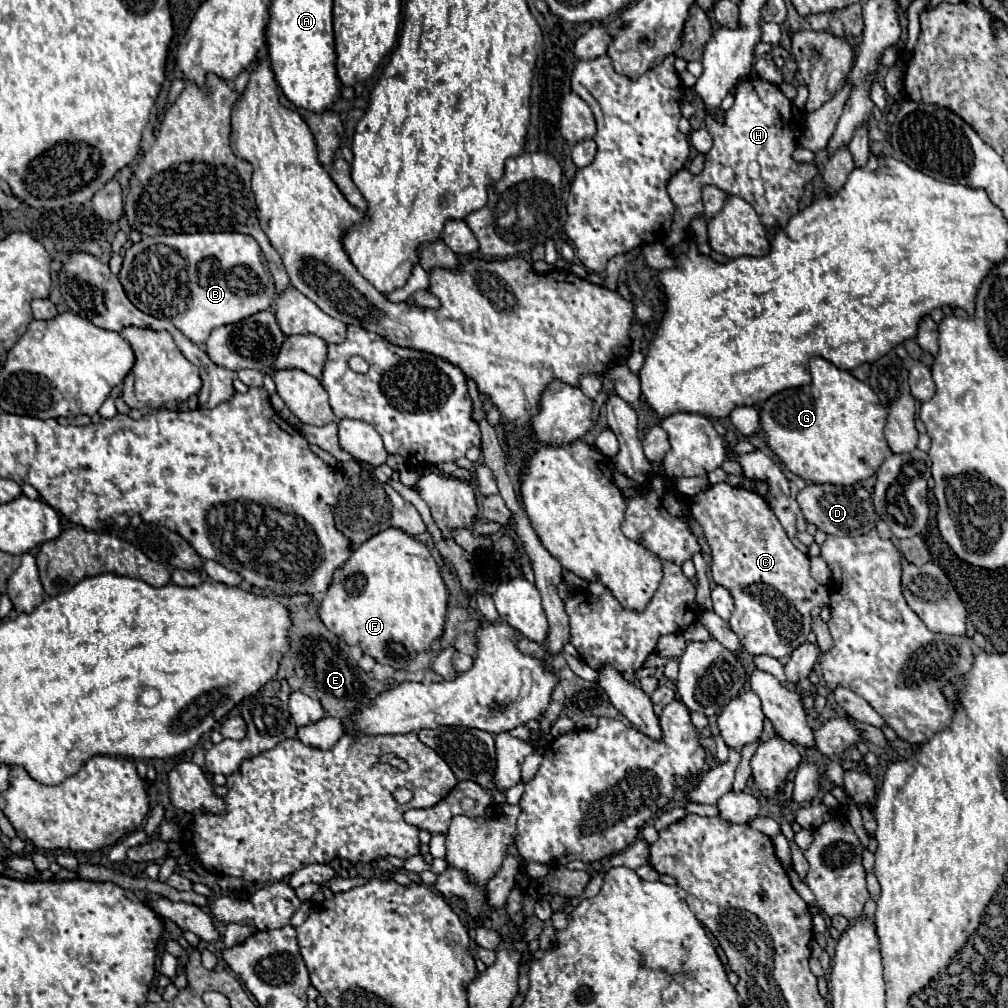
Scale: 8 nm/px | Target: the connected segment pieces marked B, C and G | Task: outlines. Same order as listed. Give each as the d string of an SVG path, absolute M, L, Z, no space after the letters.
M239 232L145 238L125 252L119 282L141 312L171 320L193 344L203 344L213 328L267 310L275 292L259 244Z
M727 482L713 484L693 498L691 516L703 526L707 542L711 546L713 580L721 586L727 586L735 598L735 612L729 622L743 648L751 654L765 654L777 660L787 658L799 644L807 640L807 634L811 632L811 608L829 604L827 586L815 582L809 574L807 554L795 548L781 522L773 514L771 506L747 488L735 488Z
M825 358L811 360L811 376L813 382L805 388L789 388L783 392L773 394L761 406L761 428L765 432L767 446L777 454L781 464L785 464L793 474L801 476L803 480L815 484L841 484L851 486L853 482L861 482L877 472L891 450L883 436L887 412L879 404L877 394L847 370L835 368Z

